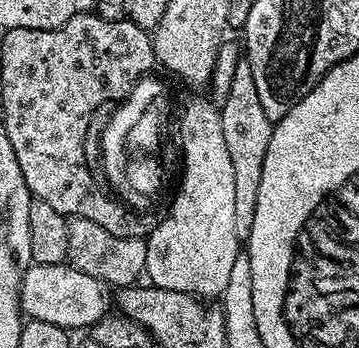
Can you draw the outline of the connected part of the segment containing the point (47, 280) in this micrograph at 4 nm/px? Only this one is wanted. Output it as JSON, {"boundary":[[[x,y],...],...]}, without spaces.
{"boundary":[[[32,262],[31,266],[24,270],[17,290],[19,306],[27,319],[49,321],[49,325],[57,325],[64,329],[90,328],[109,311],[108,288],[98,279],[63,263]]]}

